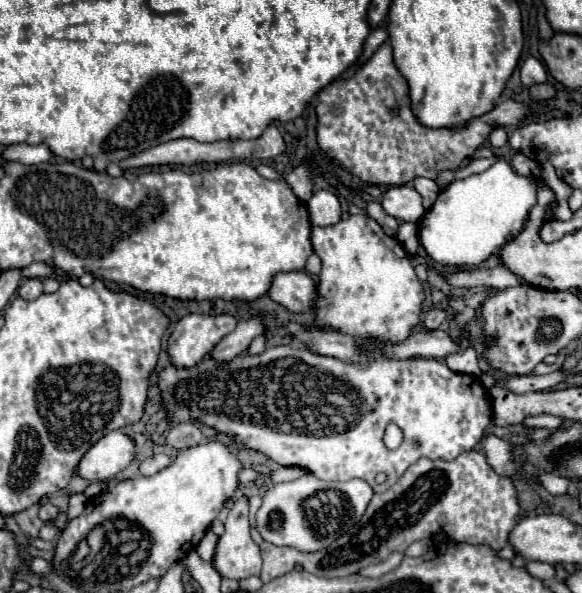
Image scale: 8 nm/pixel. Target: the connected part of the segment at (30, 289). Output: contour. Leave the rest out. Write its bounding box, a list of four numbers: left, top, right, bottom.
[18,278,42,300]

